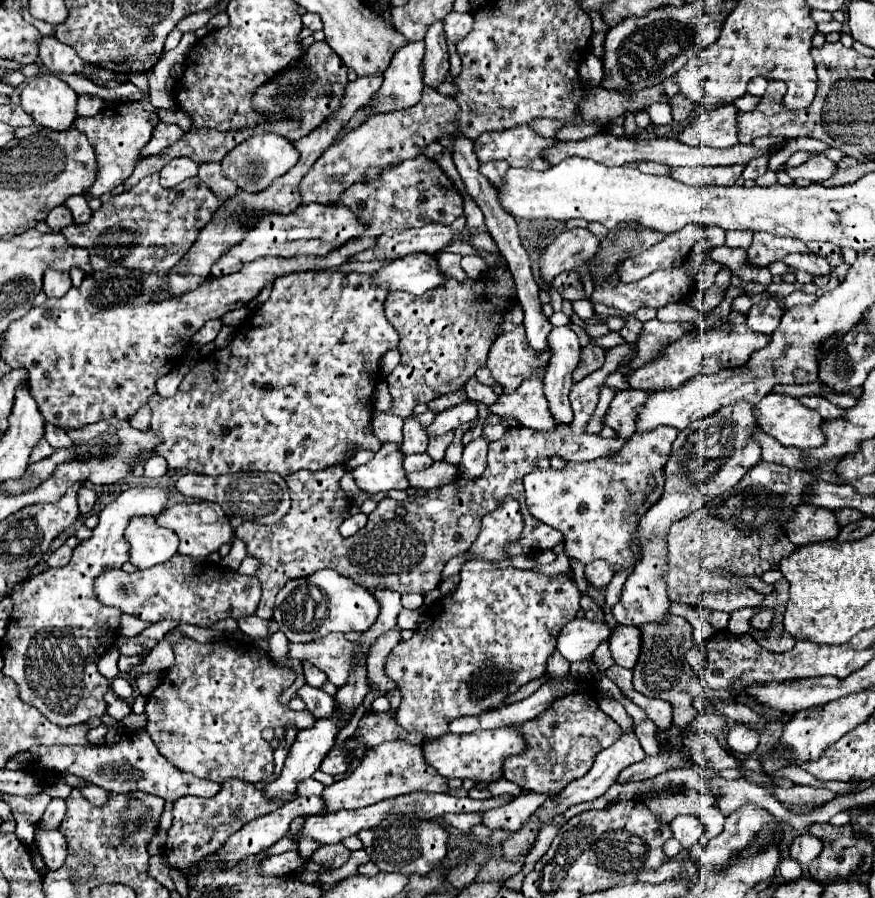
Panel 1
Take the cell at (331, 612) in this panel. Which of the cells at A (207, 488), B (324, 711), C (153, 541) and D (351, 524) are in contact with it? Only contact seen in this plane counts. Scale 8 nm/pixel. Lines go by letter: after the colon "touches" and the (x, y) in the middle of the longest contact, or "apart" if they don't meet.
A: apart
B: apart
C: apart
D: apart

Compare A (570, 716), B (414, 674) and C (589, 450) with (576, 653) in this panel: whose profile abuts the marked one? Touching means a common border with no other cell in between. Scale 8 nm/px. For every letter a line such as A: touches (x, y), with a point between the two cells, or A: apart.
A: apart
B: touches (561, 630)
C: apart

